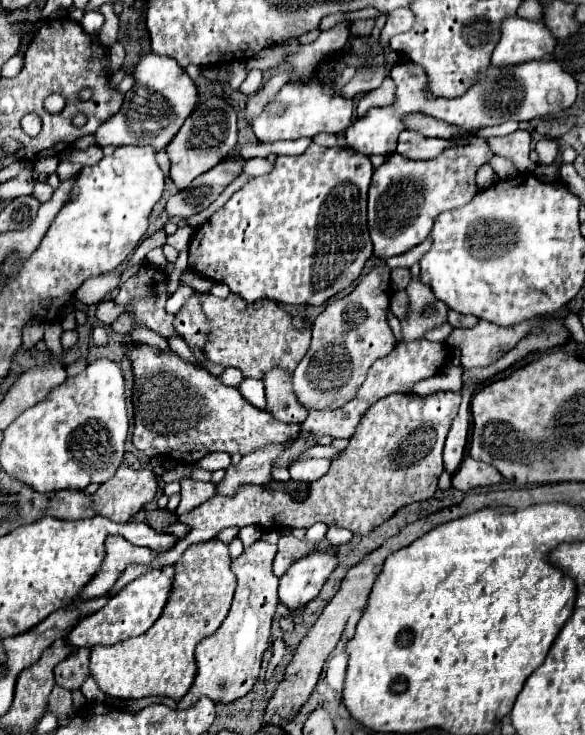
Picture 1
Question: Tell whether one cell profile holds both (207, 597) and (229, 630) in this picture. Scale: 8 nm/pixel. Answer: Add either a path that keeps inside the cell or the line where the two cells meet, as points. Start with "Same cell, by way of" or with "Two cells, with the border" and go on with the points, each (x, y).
Two cells, with the border (202, 639), (215, 633), (216, 629), (224, 622), (232, 606), (236, 590)

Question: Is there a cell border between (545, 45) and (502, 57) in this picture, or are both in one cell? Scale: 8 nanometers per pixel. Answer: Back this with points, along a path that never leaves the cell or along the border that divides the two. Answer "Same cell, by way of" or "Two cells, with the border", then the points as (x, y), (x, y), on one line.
Same cell, by way of (506, 56)

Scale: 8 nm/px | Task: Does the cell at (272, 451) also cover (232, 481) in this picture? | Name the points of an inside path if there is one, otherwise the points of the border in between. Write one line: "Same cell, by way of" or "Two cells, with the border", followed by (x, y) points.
Same cell, by way of (250, 466)

